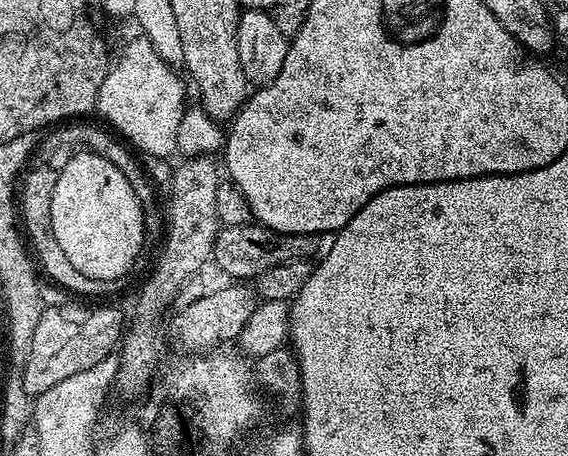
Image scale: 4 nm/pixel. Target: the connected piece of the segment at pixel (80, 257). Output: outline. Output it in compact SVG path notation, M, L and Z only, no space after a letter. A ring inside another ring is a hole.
M91 152L76 154L76 158L72 158L72 162L68 162L68 166L58 169L56 190L52 190L52 234L56 234L56 242L60 242L60 250L64 250L64 258L68 258L68 262L72 262L72 266L76 266L76 270L80 270L80 274L84 274L93 280L104 280L107 282L120 279L137 262L138 255L141 254L145 241L145 223L142 221L142 207L132 190L132 186L128 186L128 178L124 178L124 174L120 174L120 170L116 170L116 166L112 166L112 162L108 162L108 158L100 158Z

